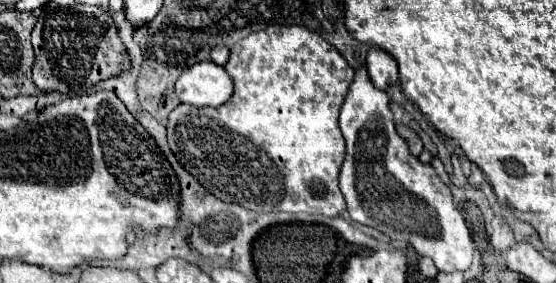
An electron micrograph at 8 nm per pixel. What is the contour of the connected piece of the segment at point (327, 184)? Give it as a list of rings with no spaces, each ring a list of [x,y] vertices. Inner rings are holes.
[[[273,25],[269,27],[269,31],[257,31],[249,34],[249,37],[241,39],[241,43],[235,43],[231,47],[231,55],[229,61],[225,63],[225,71],[229,73],[229,77],[235,83],[235,91],[231,95],[231,99],[227,103],[223,103],[217,109],[209,109],[209,107],[193,107],[193,105],[179,105],[169,113],[167,119],[167,143],[169,149],[181,159],[183,167],[197,177],[209,191],[211,195],[217,195],[221,201],[225,203],[239,203],[245,209],[251,211],[265,211],[265,213],[273,213],[273,211],[289,211],[289,213],[315,213],[315,215],[325,215],[325,217],[337,217],[343,213],[345,209],[345,199],[339,191],[339,171],[345,159],[345,141],[343,135],[339,131],[339,111],[341,111],[341,103],[345,101],[345,95],[349,91],[349,85],[353,83],[353,75],[355,71],[347,65],[345,57],[325,39],[321,39],[317,33],[299,27],[299,25]]]

